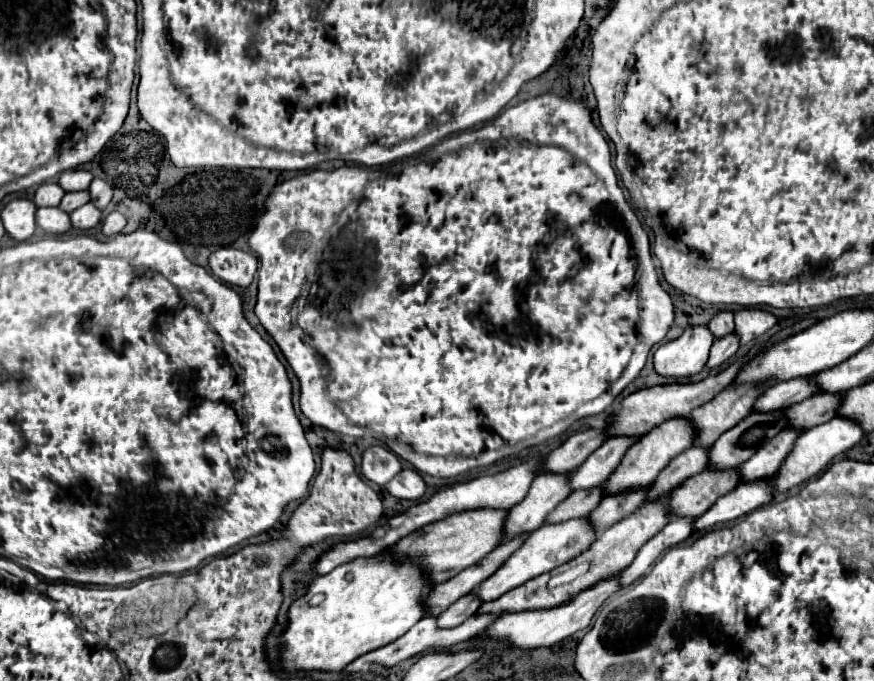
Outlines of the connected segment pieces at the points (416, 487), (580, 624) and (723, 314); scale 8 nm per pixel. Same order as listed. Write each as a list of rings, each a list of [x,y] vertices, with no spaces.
[[[402,469],[388,485],[386,485],[388,493],[398,497],[398,499],[420,499],[428,485],[422,479],[422,475],[414,469]]]
[[[620,573],[614,579],[606,579],[606,583],[598,583],[598,587],[590,587],[590,591],[582,591],[582,595],[574,595],[570,603],[562,603],[562,607],[552,607],[550,611],[518,611],[514,615],[500,617],[494,625],[490,625],[488,635],[496,639],[508,639],[510,645],[518,649],[536,649],[536,647],[550,647],[582,629],[586,629],[598,611],[598,607],[616,591],[622,589]]]
[[[720,311],[720,313],[716,313],[716,315],[710,319],[708,329],[712,331],[714,337],[722,337],[722,335],[726,335],[726,333],[732,333],[732,331],[734,331],[732,313],[730,313],[730,311]]]

